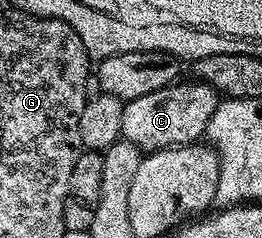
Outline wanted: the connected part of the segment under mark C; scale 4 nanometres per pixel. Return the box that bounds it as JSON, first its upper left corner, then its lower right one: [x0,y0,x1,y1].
[122,81,220,153]

